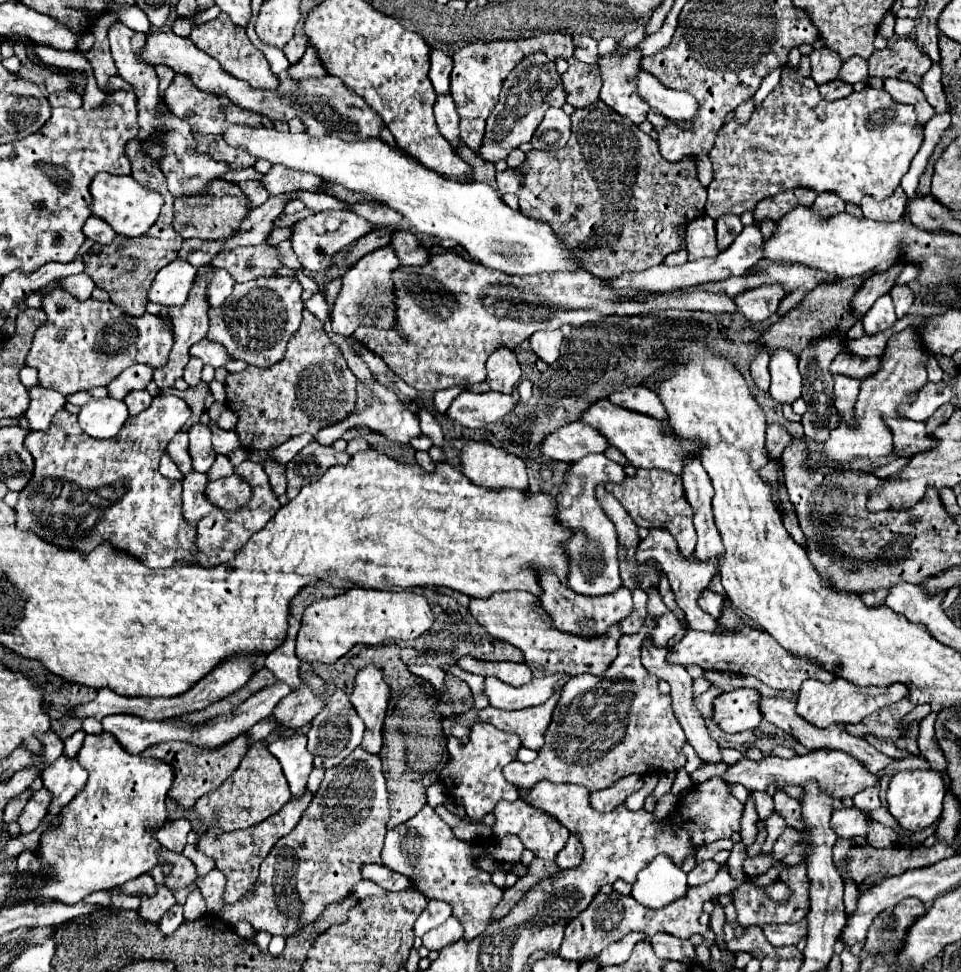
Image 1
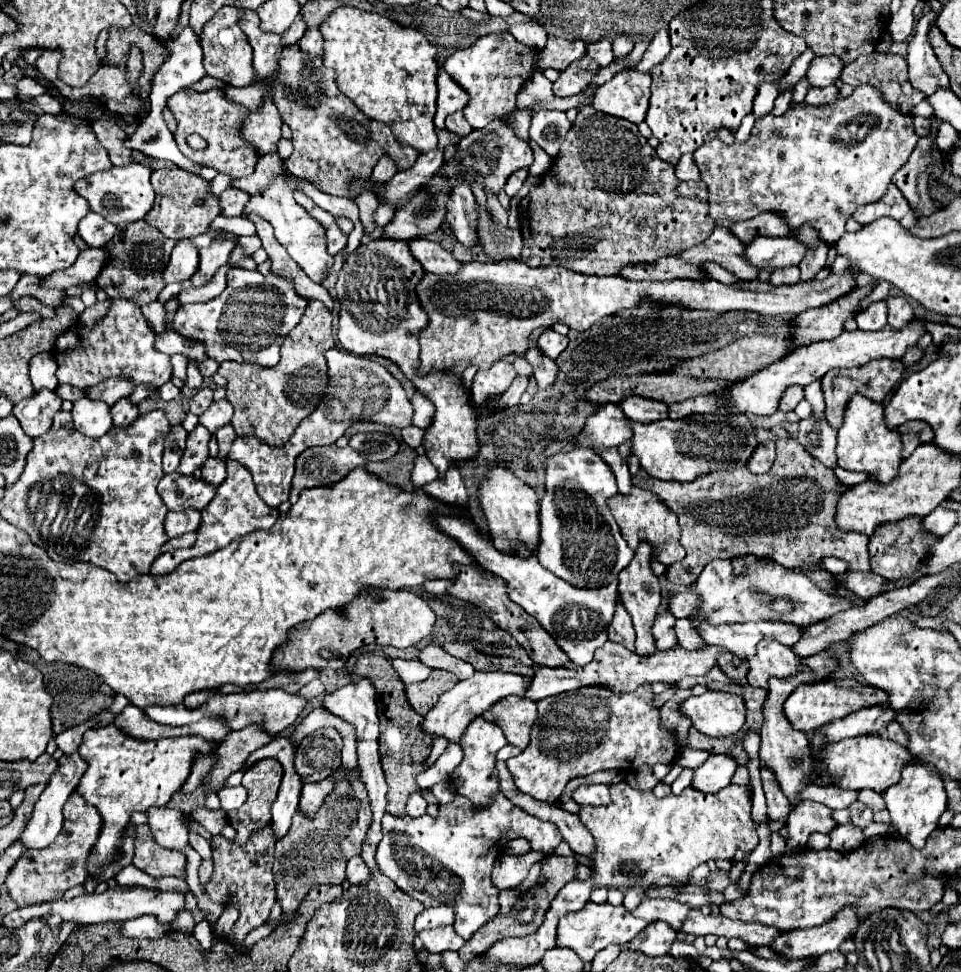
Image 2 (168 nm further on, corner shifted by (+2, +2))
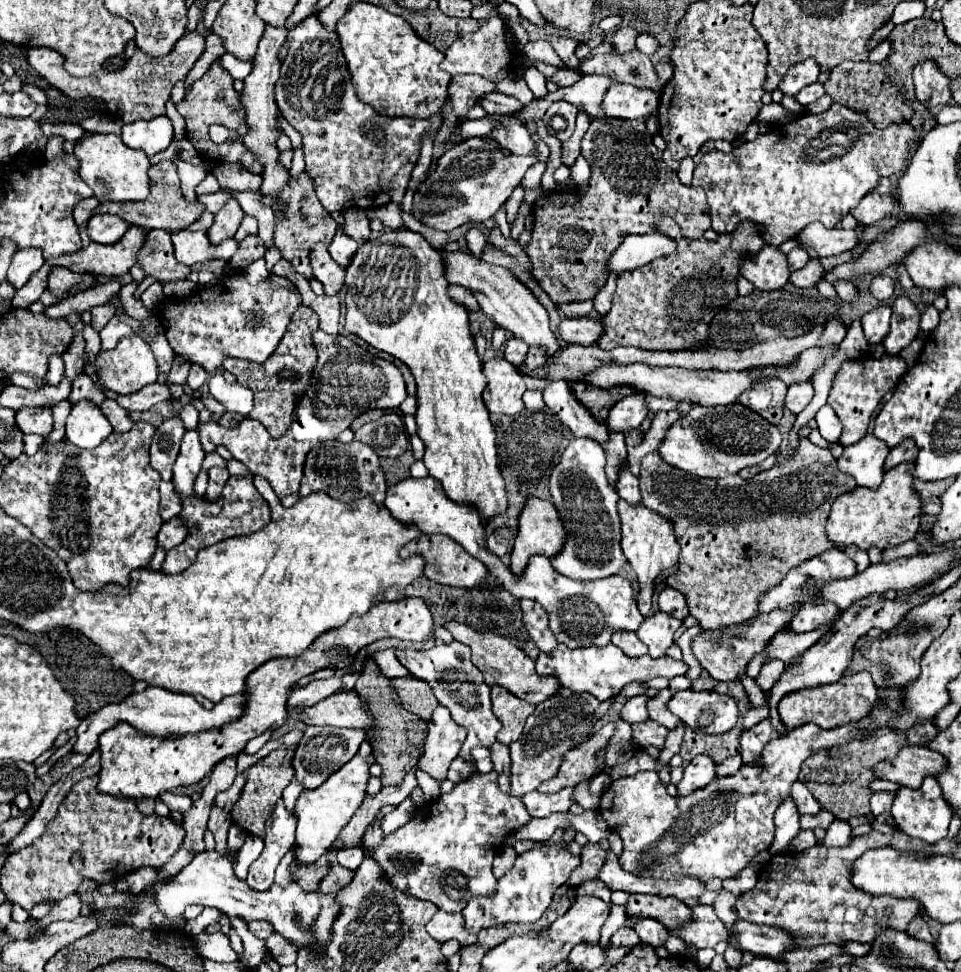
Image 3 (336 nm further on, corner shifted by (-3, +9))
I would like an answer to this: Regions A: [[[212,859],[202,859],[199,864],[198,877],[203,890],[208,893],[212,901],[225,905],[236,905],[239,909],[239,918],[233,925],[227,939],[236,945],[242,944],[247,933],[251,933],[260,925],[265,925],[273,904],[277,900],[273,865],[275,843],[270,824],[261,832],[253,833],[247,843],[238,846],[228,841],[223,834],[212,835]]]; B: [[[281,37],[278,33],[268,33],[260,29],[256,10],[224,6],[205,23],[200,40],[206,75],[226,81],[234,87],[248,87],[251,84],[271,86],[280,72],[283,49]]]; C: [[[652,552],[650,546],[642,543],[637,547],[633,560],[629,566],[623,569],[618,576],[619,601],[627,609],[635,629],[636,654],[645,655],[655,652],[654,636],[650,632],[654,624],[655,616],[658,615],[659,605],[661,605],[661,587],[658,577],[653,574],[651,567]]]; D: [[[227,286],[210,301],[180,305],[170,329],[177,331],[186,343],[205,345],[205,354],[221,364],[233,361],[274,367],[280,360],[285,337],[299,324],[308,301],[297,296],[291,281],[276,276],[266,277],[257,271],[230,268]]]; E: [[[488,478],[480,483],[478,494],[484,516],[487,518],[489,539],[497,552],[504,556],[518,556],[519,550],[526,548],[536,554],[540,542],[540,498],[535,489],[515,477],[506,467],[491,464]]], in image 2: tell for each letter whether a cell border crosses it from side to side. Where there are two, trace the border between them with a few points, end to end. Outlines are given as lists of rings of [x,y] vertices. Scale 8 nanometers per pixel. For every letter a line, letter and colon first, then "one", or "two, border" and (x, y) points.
A: two, border (212, 859), (212, 871), (206, 883), (206, 891)
B: two, border (242, 10), (238, 22), (252, 51), (251, 61), (254, 69), (251, 79), (252, 83)
C: one
D: one
E: one

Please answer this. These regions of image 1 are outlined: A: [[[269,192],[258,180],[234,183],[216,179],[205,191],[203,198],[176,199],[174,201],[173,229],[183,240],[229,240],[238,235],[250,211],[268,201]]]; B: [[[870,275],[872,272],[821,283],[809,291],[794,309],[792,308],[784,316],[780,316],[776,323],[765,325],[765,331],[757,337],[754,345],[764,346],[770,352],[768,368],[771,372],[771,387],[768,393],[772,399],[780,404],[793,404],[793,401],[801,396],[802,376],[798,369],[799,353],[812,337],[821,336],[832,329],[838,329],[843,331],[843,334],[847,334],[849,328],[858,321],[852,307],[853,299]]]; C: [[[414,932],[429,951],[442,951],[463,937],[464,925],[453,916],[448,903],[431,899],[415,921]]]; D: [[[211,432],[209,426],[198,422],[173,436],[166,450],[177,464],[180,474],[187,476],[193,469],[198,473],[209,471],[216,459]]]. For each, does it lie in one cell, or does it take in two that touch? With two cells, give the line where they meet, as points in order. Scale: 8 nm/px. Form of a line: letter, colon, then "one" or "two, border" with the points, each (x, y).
A: two, border (238, 183), (239, 189), (254, 207)
B: two, border (770, 352), (779, 346), (785, 346), (797, 356)
C: two, border (452, 914), (440, 924), (431, 928), (422, 938)
D: two, border (187, 429), (187, 450), (193, 468)

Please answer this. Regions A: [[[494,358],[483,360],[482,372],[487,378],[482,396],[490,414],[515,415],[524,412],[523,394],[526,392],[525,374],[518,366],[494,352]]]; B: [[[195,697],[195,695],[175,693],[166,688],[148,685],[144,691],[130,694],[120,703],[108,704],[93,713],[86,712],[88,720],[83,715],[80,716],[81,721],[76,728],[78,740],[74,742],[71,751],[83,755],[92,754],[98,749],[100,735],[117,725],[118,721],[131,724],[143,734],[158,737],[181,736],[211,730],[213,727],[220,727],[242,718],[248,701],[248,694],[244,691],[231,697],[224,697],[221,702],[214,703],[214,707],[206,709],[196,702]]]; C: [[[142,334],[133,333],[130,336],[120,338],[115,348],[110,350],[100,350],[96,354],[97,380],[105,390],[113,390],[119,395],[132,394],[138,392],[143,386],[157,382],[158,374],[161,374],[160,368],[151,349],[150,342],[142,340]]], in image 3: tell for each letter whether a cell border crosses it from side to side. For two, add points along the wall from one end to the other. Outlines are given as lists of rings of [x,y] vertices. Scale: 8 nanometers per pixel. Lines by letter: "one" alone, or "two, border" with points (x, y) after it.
A: one
B: one
C: one

